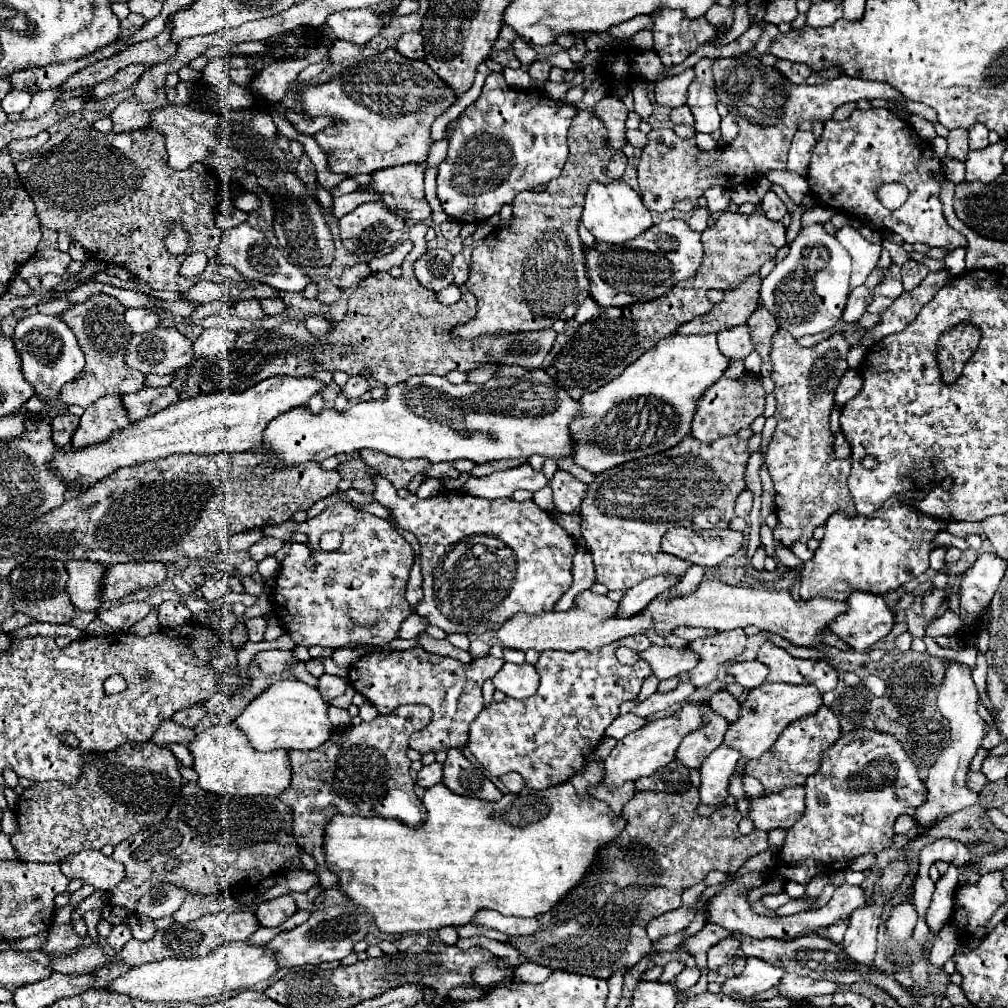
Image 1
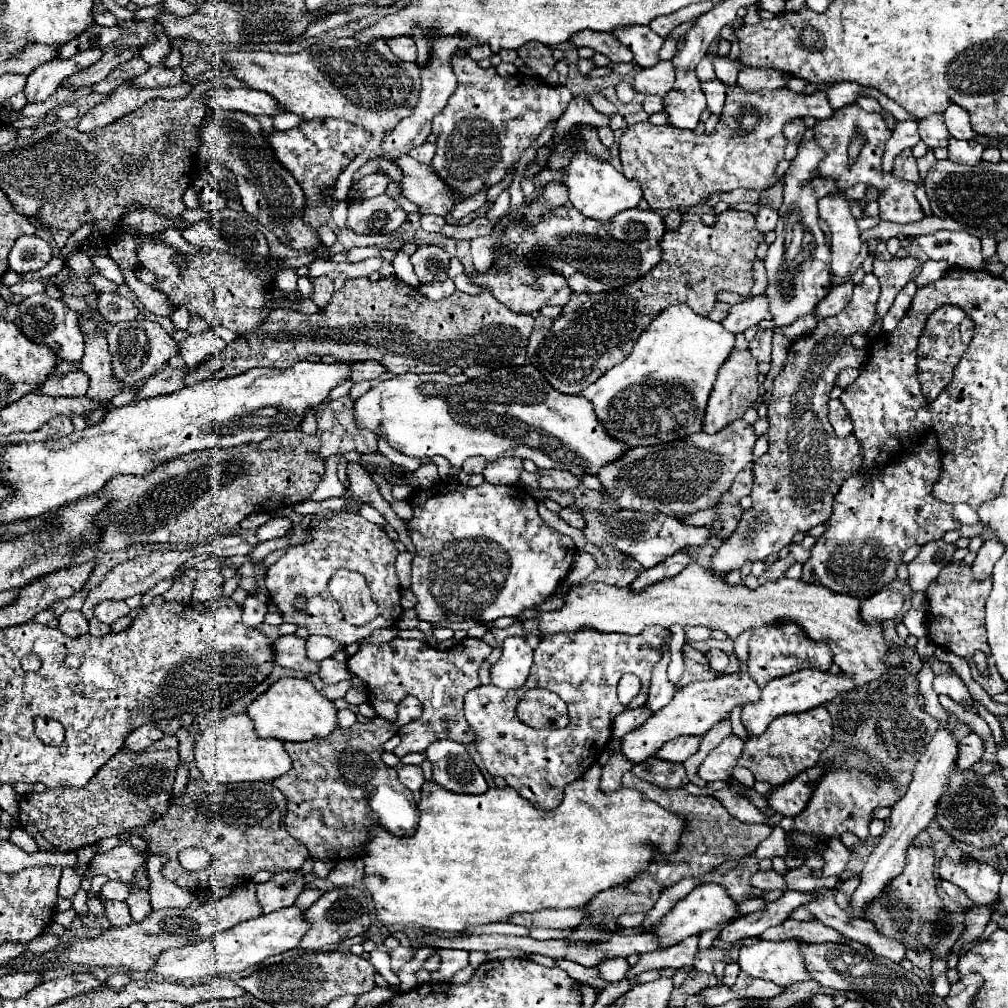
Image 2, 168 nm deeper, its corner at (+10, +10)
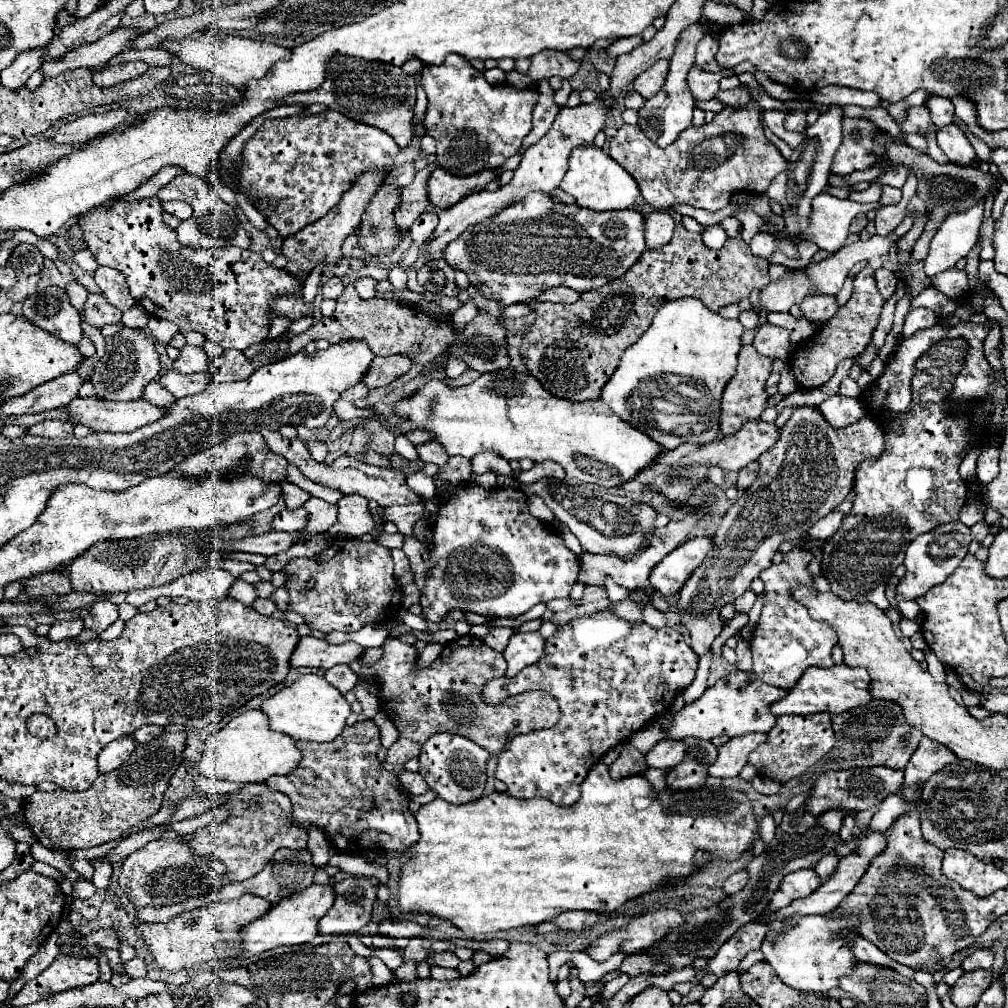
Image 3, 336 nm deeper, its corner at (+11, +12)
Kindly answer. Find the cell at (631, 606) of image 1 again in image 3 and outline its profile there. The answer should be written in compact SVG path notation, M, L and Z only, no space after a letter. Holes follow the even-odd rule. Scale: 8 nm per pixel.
M692 538L686 544L678 546L678 550L664 556L660 564L650 572L650 584L664 596L672 596L680 592L692 570L706 558L712 548L710 538Z

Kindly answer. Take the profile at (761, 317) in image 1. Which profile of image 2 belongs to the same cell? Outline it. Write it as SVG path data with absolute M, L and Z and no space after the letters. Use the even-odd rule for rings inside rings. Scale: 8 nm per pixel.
M759 330L757 336L749 342L749 352L755 356L757 362L769 362L771 340L773 340L773 330Z

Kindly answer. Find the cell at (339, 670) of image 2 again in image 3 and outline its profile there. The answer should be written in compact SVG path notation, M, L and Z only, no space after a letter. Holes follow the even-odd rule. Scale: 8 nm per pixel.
M336 664L334 668L326 670L324 678L328 684L338 688L342 694L346 694L348 690L354 690L356 686L356 674L346 664Z

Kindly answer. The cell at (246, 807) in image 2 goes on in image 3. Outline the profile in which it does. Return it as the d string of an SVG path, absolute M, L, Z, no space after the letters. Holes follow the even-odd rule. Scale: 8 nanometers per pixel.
M246 784L238 792L228 794L224 802L228 818L222 824L208 824L196 832L184 836L194 854L216 858L226 866L226 883L242 882L258 874L274 856L278 848L306 848L308 832L292 822L292 804L286 794L268 788L266 784Z

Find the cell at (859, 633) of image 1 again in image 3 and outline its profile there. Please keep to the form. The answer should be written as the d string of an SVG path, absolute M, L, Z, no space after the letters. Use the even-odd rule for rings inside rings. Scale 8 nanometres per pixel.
M960 522L942 524L942 526L934 528L934 532L918 536L918 540L914 540L914 544L910 544L910 548L906 550L903 562L906 574L896 586L896 600L898 602L916 600L916 598L924 596L932 586L944 582L958 568L962 558L966 556L970 540L972 540L970 538L970 528L960 524Z

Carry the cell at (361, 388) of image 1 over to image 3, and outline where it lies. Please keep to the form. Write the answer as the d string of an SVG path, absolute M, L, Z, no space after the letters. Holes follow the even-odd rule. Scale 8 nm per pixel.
M388 356L388 358L374 358L366 376L362 378L362 382L368 388L376 388L376 386L386 386L390 384L394 378L406 374L412 368L410 360L406 356Z

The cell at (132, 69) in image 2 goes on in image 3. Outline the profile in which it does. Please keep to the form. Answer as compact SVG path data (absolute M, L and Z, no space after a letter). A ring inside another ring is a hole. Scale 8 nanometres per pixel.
M126 62L126 64L116 64L110 68L104 68L102 72L94 74L94 84L100 88L110 88L116 84L122 84L126 80L142 76L142 72L148 70L148 64L144 62Z

